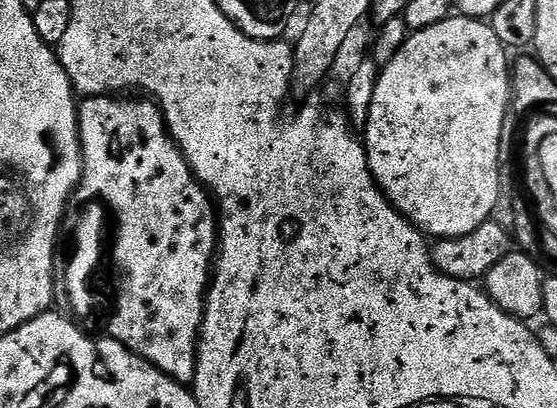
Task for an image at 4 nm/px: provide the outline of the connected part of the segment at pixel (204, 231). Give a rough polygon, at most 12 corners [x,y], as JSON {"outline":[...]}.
{"outline":[[150,98],[78,105],[56,280],[189,385],[215,201]]}

